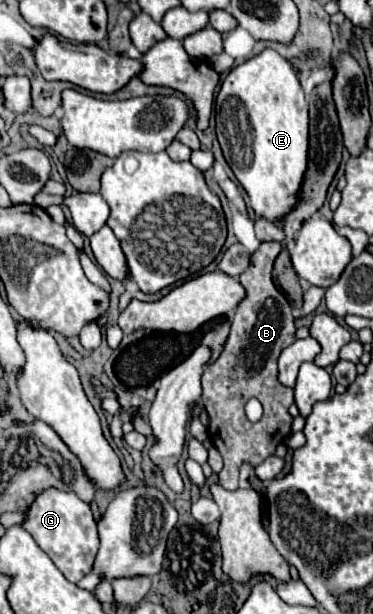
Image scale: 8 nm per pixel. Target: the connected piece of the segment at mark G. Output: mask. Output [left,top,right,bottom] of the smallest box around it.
[20,487,98,583]

